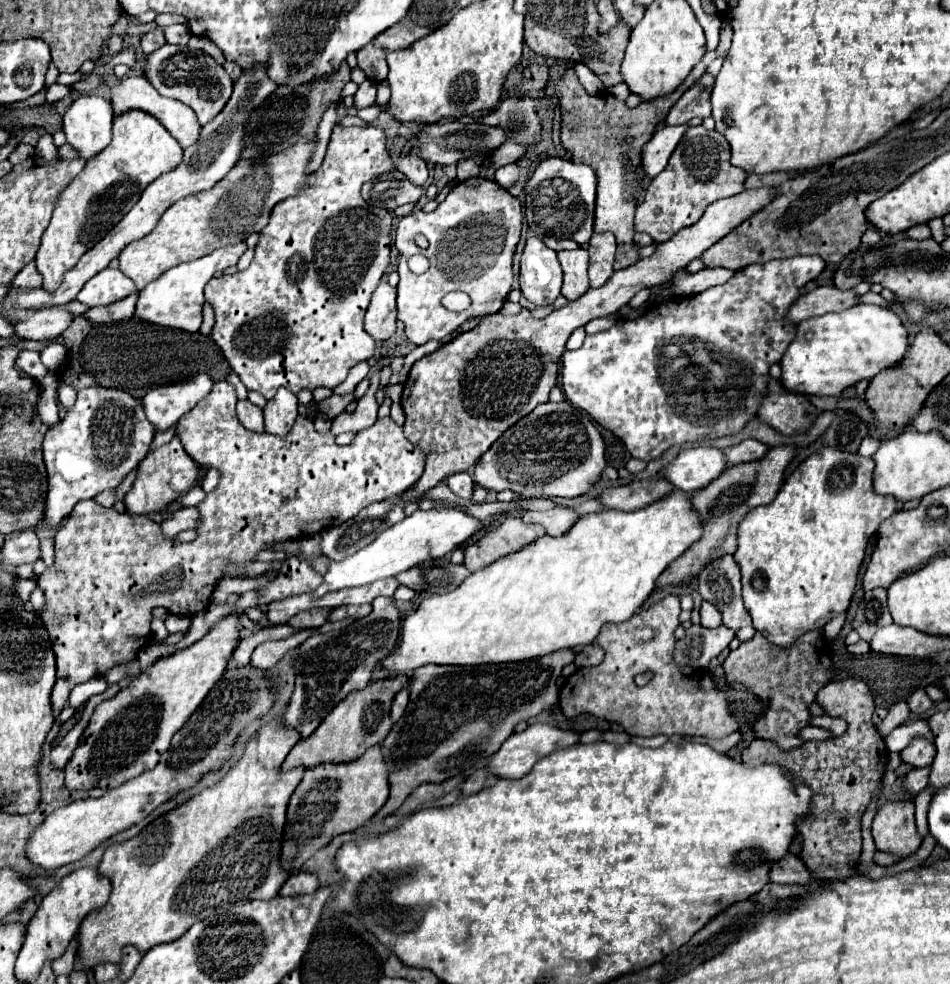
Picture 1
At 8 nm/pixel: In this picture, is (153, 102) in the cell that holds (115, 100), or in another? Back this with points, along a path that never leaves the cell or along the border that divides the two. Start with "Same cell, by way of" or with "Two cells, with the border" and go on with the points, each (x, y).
Same cell, by way of (134, 99)

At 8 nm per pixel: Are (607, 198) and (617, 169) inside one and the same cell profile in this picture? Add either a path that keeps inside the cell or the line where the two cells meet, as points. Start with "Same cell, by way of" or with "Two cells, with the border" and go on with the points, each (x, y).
Same cell, by way of (606, 197)

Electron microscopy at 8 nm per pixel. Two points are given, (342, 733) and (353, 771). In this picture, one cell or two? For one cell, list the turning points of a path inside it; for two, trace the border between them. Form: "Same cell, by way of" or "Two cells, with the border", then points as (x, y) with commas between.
Two cells, with the border (305, 769), (311, 769), (311, 767), (328, 762), (343, 764), (344, 762), (357, 761), (358, 758), (364, 755), (367, 749), (383, 743)

